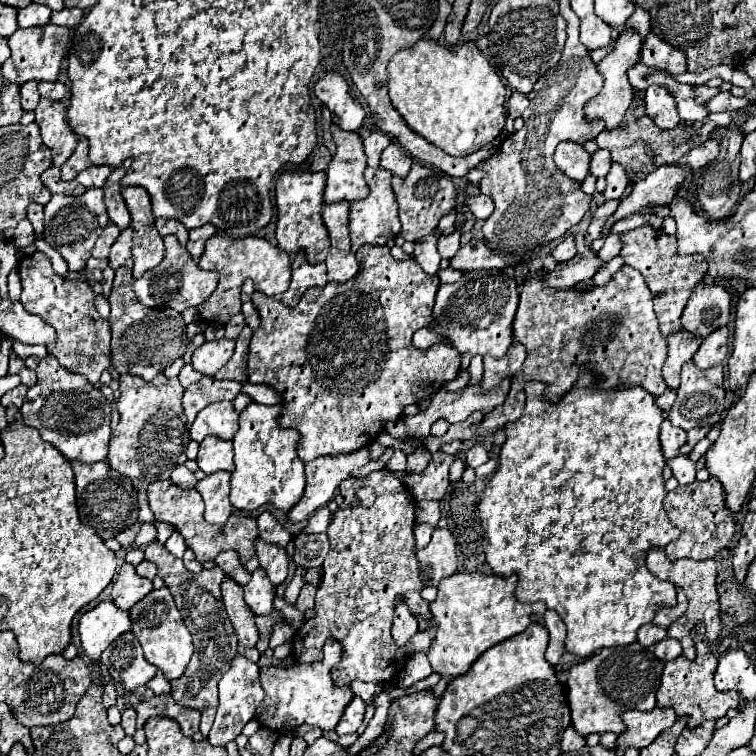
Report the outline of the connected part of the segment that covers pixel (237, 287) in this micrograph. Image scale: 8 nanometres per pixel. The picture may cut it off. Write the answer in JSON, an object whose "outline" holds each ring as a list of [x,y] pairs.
{"outline":[[[211,236],[211,240],[207,240],[207,244],[205,244],[203,256],[199,258],[199,266],[203,270],[219,272],[219,284],[217,284],[215,292],[197,308],[199,316],[203,320],[219,322],[219,324],[225,324],[231,316],[235,316],[241,310],[241,286],[243,286],[245,278],[251,278],[255,282],[255,288],[269,296],[283,294],[291,280],[289,254],[279,250],[265,238],[257,238],[257,236],[247,236],[247,238]]]}

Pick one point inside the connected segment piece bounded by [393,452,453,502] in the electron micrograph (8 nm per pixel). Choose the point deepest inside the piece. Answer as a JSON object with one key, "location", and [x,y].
{"location":[430,485]}

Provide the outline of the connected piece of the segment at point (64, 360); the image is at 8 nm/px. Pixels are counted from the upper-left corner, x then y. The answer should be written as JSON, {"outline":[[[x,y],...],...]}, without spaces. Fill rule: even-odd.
{"outline":[[[33,252],[19,260],[19,276],[23,284],[21,304],[27,312],[41,316],[47,324],[57,330],[57,340],[47,345],[51,356],[59,360],[59,364],[71,372],[83,374],[93,384],[99,382],[103,370],[111,366],[109,356],[109,324],[99,316],[95,308],[93,288],[83,280],[67,280],[53,272],[51,262],[45,254]]]}

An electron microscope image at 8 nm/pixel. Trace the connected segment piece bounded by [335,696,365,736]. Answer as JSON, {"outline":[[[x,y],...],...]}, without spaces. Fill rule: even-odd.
{"outline":[[[355,696],[347,704],[347,708],[345,708],[345,712],[343,712],[341,720],[339,720],[339,724],[335,726],[335,732],[339,736],[341,734],[349,734],[349,732],[357,732],[359,724],[363,722],[363,714],[365,714],[365,702],[359,700],[359,696]]]}

